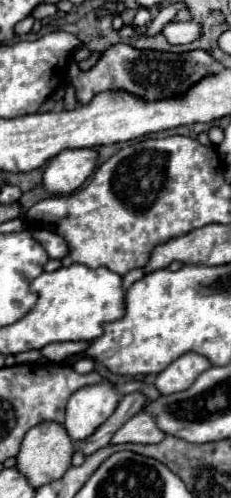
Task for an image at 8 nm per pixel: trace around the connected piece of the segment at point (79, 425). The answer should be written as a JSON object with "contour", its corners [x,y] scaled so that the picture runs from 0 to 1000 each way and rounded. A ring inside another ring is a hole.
{"contour":[[[468,763],[320,787],[286,815],[277,859],[312,884],[364,884],[416,867],[494,827],[519,807],[502,775]]]}

